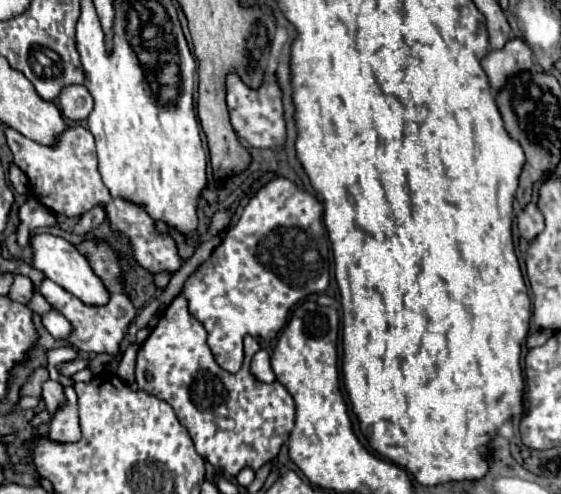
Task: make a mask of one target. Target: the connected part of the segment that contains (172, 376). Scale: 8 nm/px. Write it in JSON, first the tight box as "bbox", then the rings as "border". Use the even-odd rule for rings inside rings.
{"bbox":[135,296,295,478],"border":[[[183,296],[173,298],[173,302],[167,306],[163,316],[159,318],[157,326],[151,330],[147,340],[139,346],[137,372],[135,372],[137,384],[141,390],[157,396],[163,402],[169,402],[179,422],[189,430],[195,442],[197,454],[205,458],[209,464],[213,464],[221,474],[235,478],[243,468],[259,470],[263,464],[267,464],[279,454],[279,448],[287,442],[293,430],[295,406],[293,406],[291,394],[279,382],[263,384],[251,376],[249,362],[253,354],[259,350],[259,342],[255,338],[245,336],[245,360],[243,360],[243,368],[237,374],[229,374],[221,366],[217,366],[205,340],[207,340],[207,332],[187,312],[187,300]],[[145,372],[151,374],[151,380],[145,378]]]}

